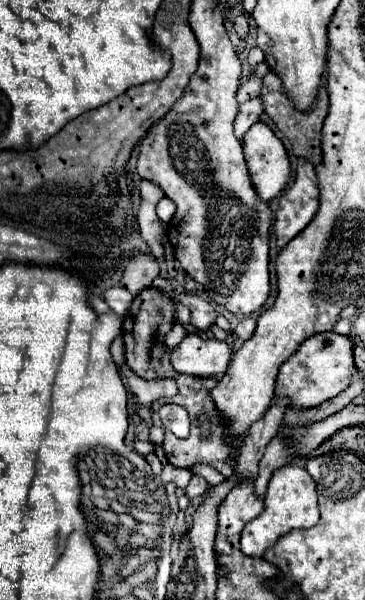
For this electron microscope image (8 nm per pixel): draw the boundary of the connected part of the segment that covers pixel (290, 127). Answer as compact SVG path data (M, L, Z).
M268 71L262 79L262 91L260 91L260 99L264 103L264 113L274 121L274 125L284 133L284 137L292 143L292 151L296 157L304 157L306 161L310 161L312 165L318 165L322 161L322 151L320 151L320 131L322 131L322 123L328 115L328 93L326 87L320 89L318 99L314 109L300 113L296 109L292 109L290 99L286 99L284 91L282 91L282 83L280 77L274 75L272 71Z

